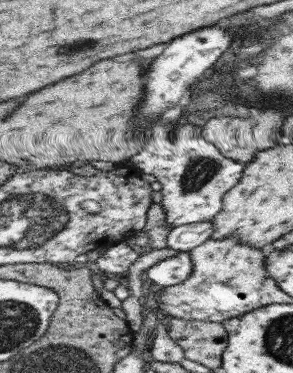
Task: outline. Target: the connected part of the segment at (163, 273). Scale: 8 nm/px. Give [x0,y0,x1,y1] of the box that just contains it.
[147,252,194,287]

